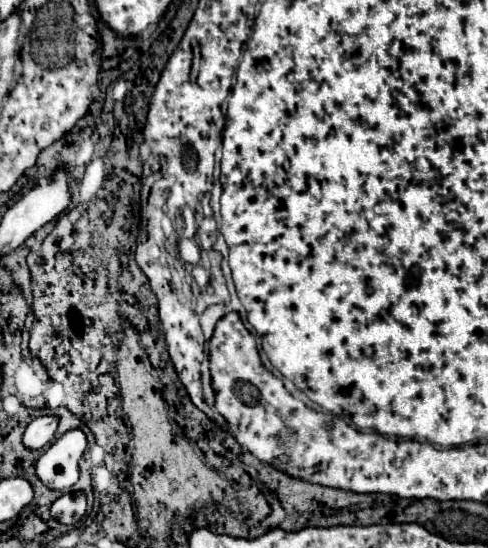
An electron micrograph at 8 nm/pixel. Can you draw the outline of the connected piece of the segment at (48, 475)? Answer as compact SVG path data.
M69 429L63 433L37 461L37 477L57 491L69 491L79 479L79 461L87 449L83 429Z

